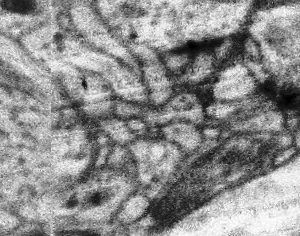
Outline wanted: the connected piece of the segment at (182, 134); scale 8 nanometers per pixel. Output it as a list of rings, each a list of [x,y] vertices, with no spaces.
[[[174,120],[168,125],[156,128],[153,135],[155,132],[159,132],[168,141],[180,144],[188,154],[197,153],[208,140],[202,134],[201,127],[188,120]]]

